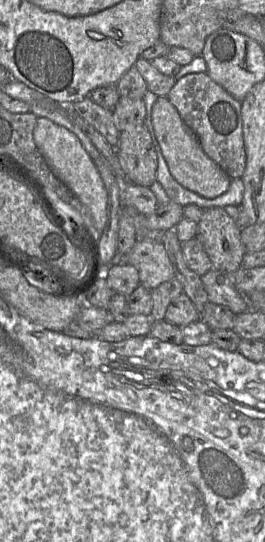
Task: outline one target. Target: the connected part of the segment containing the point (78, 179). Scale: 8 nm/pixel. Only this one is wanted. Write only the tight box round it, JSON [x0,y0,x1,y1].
[33,117,108,233]

